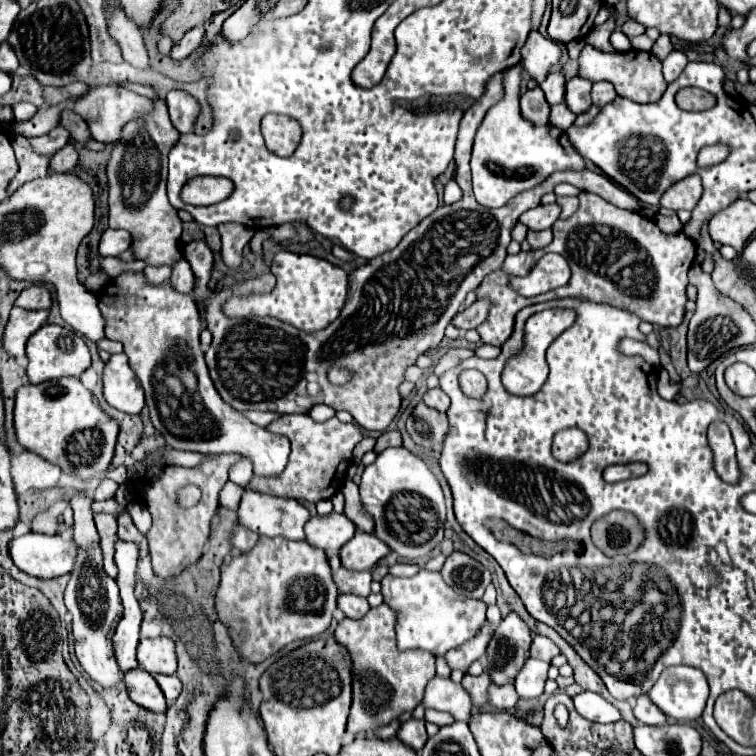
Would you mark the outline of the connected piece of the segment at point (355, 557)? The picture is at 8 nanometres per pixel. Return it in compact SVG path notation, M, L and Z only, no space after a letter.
M356 530L354 538L342 546L340 560L344 568L364 572L364 570L372 570L374 564L386 554L390 554L390 548L382 540L378 540L374 534Z

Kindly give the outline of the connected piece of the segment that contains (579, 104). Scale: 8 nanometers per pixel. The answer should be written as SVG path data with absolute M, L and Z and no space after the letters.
M578 76L566 82L564 102L574 114L584 114L592 106L590 88L592 88L592 82L584 80L584 78L578 78Z

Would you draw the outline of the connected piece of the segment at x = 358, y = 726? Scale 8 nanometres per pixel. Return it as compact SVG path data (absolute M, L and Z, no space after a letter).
M382 604L378 608L372 608L360 620L344 618L334 632L336 642L340 646L344 646L352 658L352 708L350 708L350 716L348 716L348 732L352 732L352 734L370 734L376 728L382 728L382 726L390 724L392 720L396 720L402 712L412 712L420 704L426 684L436 674L436 666L434 666L436 658L430 652L424 652L424 650L400 652L396 648L394 626L396 626L396 612L390 612L390 608L386 604Z

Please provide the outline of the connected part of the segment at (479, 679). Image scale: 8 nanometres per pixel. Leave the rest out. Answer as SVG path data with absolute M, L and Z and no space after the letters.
M486 672L480 674L480 676L464 674L462 686L470 694L470 700L472 700L474 708L478 708L478 710L486 708L486 704L488 704L488 686L490 686L490 676Z

